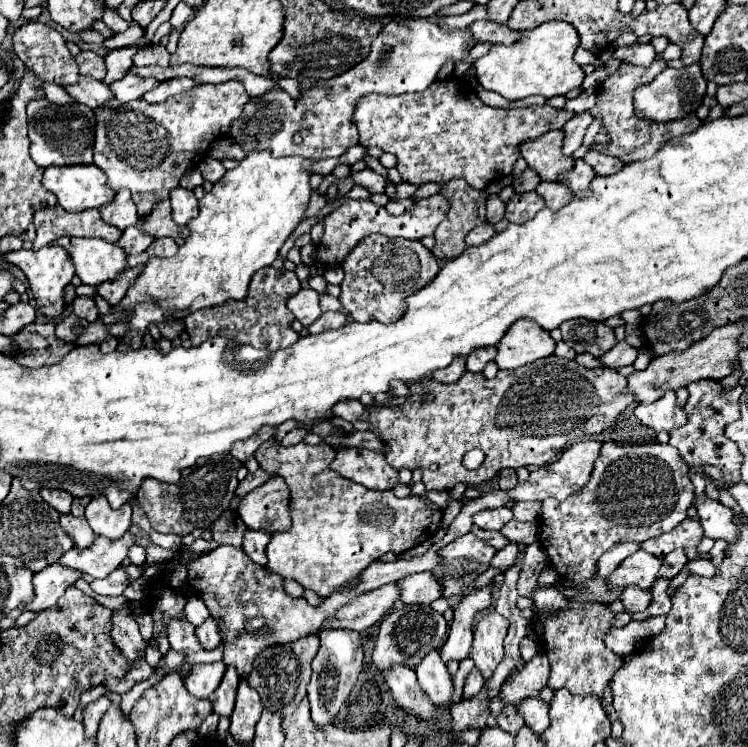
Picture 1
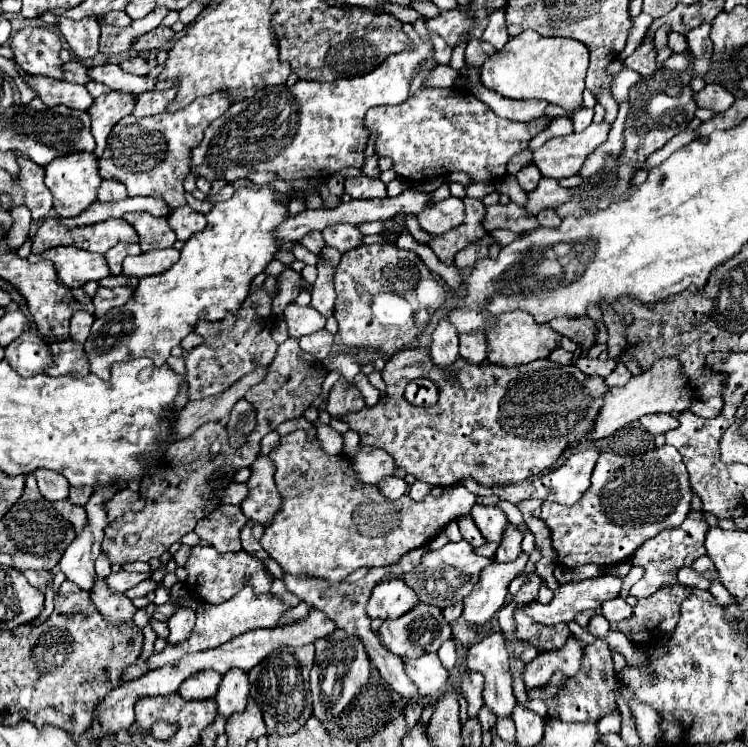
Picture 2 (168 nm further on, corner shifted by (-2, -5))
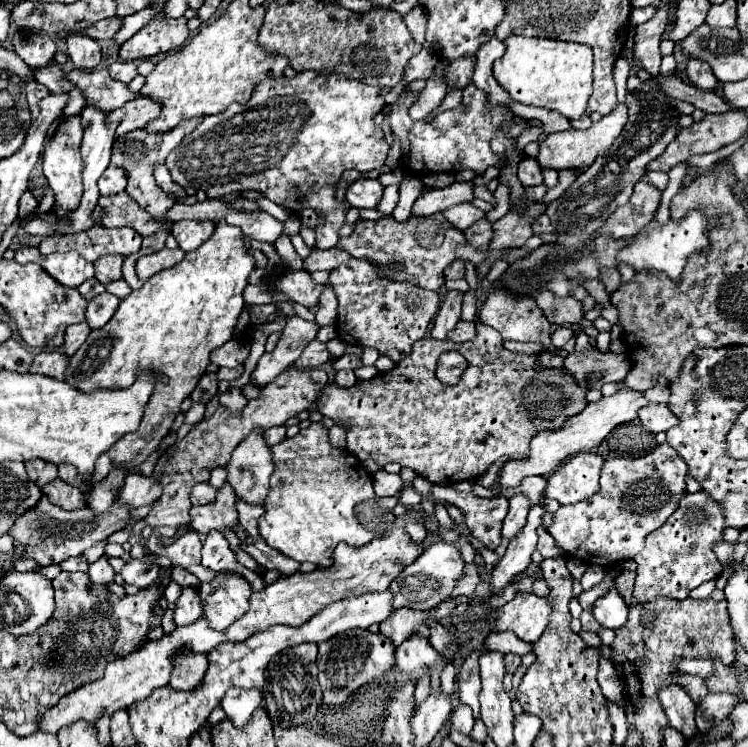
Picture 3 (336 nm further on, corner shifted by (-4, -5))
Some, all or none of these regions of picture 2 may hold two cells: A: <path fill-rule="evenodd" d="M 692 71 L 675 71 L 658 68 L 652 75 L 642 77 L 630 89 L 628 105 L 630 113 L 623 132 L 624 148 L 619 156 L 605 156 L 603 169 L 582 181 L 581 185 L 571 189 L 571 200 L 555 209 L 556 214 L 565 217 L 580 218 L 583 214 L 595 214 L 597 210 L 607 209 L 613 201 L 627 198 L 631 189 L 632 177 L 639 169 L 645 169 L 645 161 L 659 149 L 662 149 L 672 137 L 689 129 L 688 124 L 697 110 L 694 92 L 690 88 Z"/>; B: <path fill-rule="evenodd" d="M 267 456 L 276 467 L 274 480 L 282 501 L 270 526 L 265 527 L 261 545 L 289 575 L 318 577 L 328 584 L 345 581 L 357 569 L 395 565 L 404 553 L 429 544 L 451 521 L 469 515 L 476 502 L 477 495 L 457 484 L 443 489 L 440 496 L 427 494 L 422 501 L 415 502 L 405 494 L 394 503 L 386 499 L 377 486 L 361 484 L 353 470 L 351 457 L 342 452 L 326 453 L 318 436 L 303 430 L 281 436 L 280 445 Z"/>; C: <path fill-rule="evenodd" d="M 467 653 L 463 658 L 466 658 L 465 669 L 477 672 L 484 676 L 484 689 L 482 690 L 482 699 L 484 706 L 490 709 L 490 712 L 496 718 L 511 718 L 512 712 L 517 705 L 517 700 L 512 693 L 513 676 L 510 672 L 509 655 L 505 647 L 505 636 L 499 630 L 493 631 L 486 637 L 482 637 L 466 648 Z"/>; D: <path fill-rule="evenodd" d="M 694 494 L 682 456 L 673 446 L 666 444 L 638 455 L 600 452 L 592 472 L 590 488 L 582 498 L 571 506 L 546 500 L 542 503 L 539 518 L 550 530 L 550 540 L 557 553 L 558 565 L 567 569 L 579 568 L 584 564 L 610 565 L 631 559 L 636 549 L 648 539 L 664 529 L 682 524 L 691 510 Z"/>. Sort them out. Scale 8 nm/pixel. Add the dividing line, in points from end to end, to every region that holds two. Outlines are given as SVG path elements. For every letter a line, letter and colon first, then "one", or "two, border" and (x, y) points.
A: one
B: one
C: one
D: one

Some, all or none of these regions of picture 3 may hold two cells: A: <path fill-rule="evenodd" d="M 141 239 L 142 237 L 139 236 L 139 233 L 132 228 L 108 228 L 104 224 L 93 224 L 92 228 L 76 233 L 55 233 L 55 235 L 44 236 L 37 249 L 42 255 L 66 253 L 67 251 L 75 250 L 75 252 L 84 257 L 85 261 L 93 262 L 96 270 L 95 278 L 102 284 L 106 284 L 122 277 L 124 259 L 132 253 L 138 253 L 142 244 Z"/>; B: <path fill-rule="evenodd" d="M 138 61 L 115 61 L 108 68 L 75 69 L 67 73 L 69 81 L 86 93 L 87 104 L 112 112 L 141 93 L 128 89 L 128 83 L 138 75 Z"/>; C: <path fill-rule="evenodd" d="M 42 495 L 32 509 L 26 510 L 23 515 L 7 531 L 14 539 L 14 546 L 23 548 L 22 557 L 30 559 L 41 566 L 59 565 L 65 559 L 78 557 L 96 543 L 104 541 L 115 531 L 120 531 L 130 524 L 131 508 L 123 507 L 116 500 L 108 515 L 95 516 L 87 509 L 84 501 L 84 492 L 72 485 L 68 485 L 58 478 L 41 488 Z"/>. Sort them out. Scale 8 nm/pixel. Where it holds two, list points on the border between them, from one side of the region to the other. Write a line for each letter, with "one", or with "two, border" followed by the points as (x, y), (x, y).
A: two, border (125, 256), (123, 254), (105, 254), (92, 261)
B: two, border (107, 68), (114, 78), (127, 83)
C: two, border (43, 492), (51, 504), (56, 504), (66, 510), (86, 508)

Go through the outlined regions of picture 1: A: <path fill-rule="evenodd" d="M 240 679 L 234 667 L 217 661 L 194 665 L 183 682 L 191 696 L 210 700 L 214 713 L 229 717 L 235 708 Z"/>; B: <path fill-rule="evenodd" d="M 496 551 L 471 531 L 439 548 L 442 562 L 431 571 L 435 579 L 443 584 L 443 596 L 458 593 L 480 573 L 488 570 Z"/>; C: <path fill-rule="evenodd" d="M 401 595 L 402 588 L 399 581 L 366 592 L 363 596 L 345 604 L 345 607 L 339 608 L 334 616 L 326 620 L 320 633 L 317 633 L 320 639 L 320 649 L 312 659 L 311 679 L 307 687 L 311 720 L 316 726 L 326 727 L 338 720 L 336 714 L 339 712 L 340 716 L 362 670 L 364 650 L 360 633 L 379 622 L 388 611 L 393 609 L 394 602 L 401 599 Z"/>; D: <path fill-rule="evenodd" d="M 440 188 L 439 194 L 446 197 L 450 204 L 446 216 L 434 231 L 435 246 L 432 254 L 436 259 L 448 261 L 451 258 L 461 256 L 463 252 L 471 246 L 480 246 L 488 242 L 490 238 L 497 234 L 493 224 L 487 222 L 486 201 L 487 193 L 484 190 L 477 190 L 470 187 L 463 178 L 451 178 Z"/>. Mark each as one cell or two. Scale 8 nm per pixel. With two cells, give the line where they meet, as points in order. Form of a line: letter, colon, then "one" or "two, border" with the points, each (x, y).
A: two, border (227, 667), (219, 684), (208, 698)
B: one
C: two, border (323, 629), (344, 628), (359, 633)
D: two, border (486, 221), (484, 220), (479, 223), (465, 237), (464, 240), (468, 246)

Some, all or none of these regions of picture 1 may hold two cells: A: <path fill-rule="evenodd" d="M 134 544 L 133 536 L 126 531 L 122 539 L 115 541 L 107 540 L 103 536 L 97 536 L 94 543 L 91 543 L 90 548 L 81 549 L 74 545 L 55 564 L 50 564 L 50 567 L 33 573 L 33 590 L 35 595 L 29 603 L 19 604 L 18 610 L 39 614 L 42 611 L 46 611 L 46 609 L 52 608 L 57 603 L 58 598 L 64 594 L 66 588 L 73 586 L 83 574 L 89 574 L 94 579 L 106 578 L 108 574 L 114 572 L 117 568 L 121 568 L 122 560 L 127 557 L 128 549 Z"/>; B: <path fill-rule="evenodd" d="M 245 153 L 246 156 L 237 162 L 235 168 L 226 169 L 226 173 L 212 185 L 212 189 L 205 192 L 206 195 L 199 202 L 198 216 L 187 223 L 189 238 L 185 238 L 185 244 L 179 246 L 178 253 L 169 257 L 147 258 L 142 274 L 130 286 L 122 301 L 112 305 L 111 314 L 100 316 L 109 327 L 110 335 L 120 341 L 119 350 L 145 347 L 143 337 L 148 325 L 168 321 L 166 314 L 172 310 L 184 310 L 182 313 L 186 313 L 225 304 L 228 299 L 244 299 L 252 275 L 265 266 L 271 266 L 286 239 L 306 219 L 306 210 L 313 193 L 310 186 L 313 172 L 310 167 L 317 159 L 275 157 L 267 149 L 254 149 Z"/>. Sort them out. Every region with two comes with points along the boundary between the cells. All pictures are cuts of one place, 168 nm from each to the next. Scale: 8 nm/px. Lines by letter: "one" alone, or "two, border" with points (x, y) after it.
A: two, border (57, 561), (62, 565), (76, 569), (82, 574)
B: one

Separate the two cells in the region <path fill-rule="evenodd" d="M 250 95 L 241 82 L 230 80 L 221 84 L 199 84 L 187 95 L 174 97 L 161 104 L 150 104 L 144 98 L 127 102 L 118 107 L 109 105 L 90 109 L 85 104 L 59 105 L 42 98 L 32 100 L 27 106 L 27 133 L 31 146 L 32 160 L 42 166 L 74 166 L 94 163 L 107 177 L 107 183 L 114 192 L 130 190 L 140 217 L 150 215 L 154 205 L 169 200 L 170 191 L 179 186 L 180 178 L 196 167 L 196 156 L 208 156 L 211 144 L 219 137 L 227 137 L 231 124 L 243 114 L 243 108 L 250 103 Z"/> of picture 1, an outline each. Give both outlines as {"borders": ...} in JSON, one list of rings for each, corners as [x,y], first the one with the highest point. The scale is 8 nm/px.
{"borders":[[[[230,80],[229,82],[223,82],[221,84],[199,84],[192,91],[187,93],[187,95],[182,95],[182,97],[174,97],[172,99],[166,100],[161,104],[150,104],[146,102],[144,98],[138,98],[137,100],[127,102],[118,107],[109,107],[109,105],[98,107],[93,109],[94,117],[96,120],[95,128],[95,141],[94,141],[94,152],[93,152],[93,163],[97,168],[100,168],[107,177],[107,183],[110,185],[110,188],[114,189],[114,192],[118,192],[122,189],[130,190],[131,196],[134,199],[134,204],[136,204],[138,214],[140,217],[146,217],[150,215],[150,211],[154,208],[154,205],[163,200],[169,200],[170,191],[173,191],[173,188],[179,186],[180,178],[186,174],[189,170],[192,170],[196,167],[196,156],[208,156],[209,148],[211,144],[215,142],[219,137],[227,137],[231,132],[231,124],[238,120],[239,117],[243,114],[243,108],[246,104],[250,103],[250,95],[244,89],[244,85],[241,82],[235,80]]],[[[42,98],[32,100],[27,106],[27,133],[32,160],[42,166],[74,166],[93,163],[96,120],[93,109],[85,104],[59,105]]]]}

